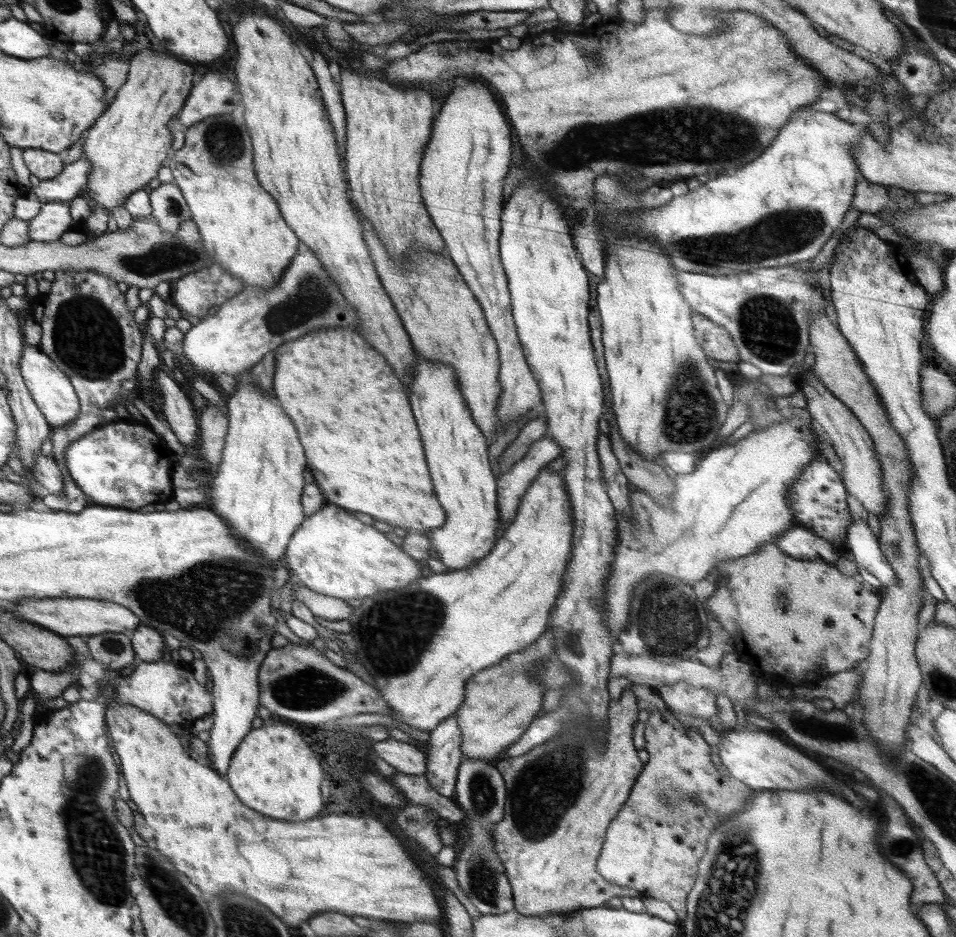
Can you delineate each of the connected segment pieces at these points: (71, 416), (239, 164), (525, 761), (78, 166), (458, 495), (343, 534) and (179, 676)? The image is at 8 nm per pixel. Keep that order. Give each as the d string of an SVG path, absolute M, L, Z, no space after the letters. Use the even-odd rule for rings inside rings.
M24 344L23 357L19 363L23 381L31 390L31 395L34 397L40 412L47 416L47 423L51 424L52 428L58 428L74 422L82 410L82 406L79 404L79 398L76 398L76 392L74 392L68 376L60 368L57 368L56 364L42 353L38 346Z
M242 107L233 111L232 114L204 118L189 126L185 132L184 146L173 153L168 167L214 262L239 278L244 287L252 285L271 289L278 286L286 268L298 254L302 241L282 218L275 198L258 184ZM175 164L186 166L192 175L182 175Z
M627 688L616 702L609 704L605 743L599 743L594 725L580 721L564 727L559 735L522 756L501 758L494 762L505 779L507 798L504 818L491 827L491 844L511 884L515 910L522 916L570 916L574 911L605 906L614 896L637 894L630 887L618 888L609 883L596 870L596 863L601 856L607 828L628 800L645 765L638 758L633 741L633 726L638 721L639 710L636 695L631 688Z
M82 154L79 160L66 164L62 174L41 180L32 193L41 200L42 205L50 201L70 202L80 194L80 188L88 184L90 173L91 162Z
M420 357L415 368L414 388L410 388L412 408L416 408L416 424L420 424L424 448L428 448L435 493L447 513L443 526L427 531L426 536L448 570L462 570L483 559L500 536L497 480L490 469L488 442L465 403L452 367Z
M327 502L300 525L299 530L291 538L291 543L288 544L284 562L290 576L310 590L342 600L362 600L365 597L390 591L392 588L404 588L422 576L418 560L405 553L402 548L398 548L396 544L392 544L382 532L374 530L373 526L362 524L360 520L350 516L346 510L342 510L342 507L338 508Z
M141 661L127 678L117 683L115 698L119 703L133 704L164 720L166 724L180 724L184 720L195 721L212 710L212 696L205 687L194 679L191 664L175 666L173 661Z

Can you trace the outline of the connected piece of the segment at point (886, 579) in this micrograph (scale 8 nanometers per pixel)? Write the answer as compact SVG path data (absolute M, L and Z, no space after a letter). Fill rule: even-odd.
M853 518L848 527L847 546L860 566L874 574L886 587L897 583L895 570L888 564L879 547L878 536L860 518Z

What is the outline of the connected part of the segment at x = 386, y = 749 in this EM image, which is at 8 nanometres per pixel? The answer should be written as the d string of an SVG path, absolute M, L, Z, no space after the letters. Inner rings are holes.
M390 738L375 742L373 750L397 771L404 774L426 774L427 758L421 748Z

